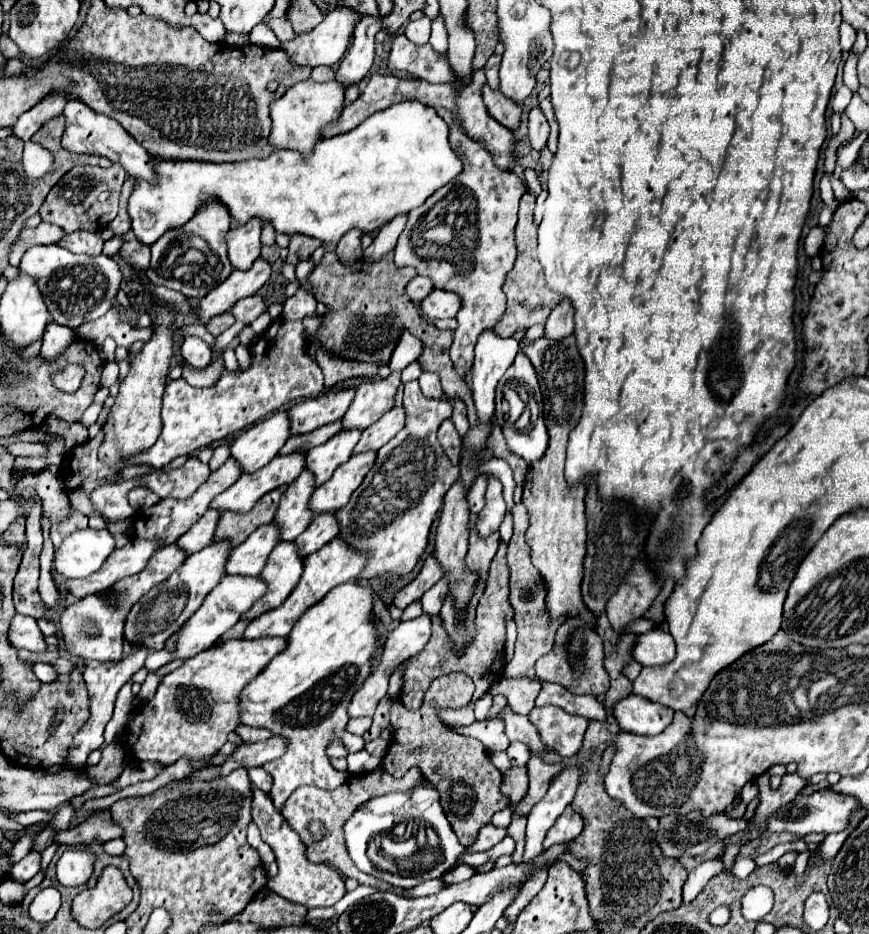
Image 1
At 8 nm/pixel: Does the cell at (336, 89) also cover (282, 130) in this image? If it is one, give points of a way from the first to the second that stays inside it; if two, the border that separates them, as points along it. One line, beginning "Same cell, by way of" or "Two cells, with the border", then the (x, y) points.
Same cell, by way of (282, 128)

